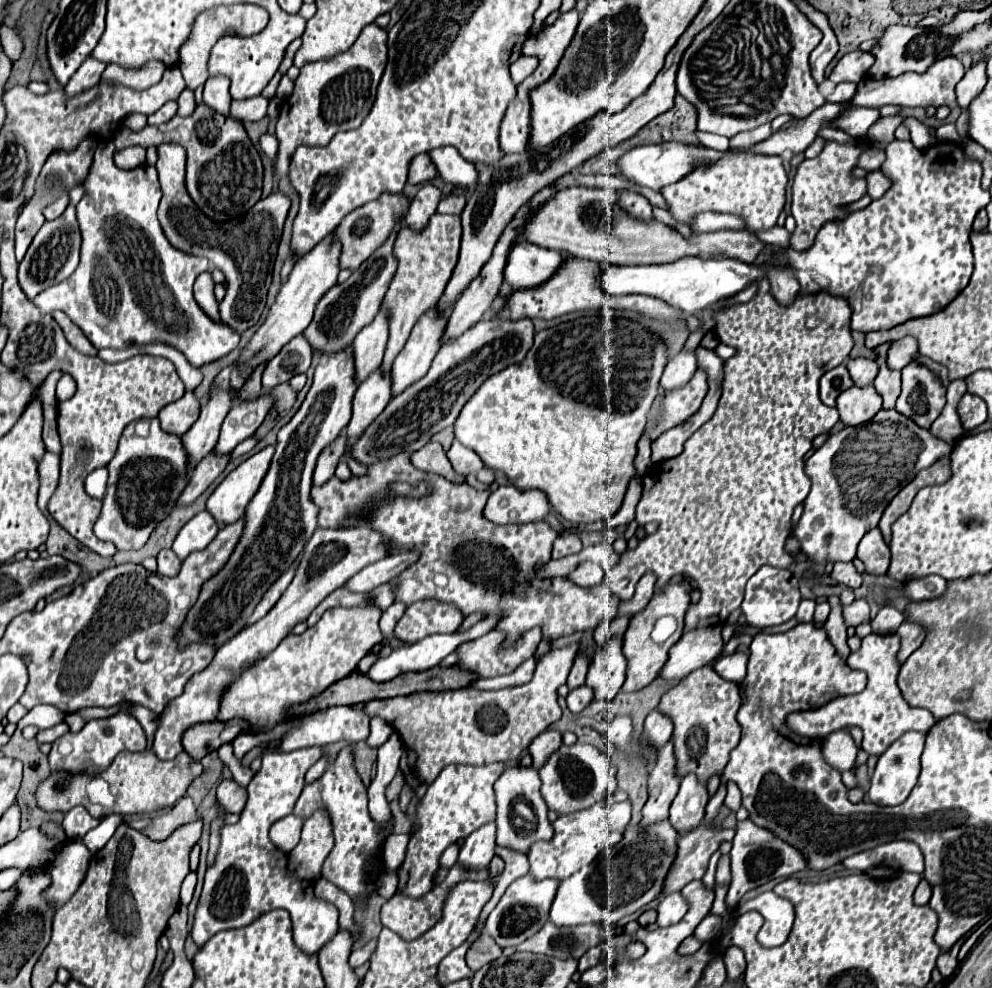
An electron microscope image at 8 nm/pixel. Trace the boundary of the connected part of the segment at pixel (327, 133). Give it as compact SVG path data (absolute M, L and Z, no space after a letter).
M370 23L362 29L354 45L328 61L314 61L300 69L294 91L282 101L276 137L280 141L278 159L274 165L274 179L288 177L290 157L300 145L326 145L340 131L360 127L362 119L370 113L376 99L376 89L386 67L386 29Z

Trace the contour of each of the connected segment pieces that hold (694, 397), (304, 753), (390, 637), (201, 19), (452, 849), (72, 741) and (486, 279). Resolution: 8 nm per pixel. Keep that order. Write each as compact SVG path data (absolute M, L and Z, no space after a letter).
M698 369L694 373L694 377L682 389L668 391L666 397L662 399L662 411L654 419L658 425L650 433L650 439L654 441L662 431L682 423L692 413L696 413L706 391L708 391L708 379L706 379L706 373L702 369Z
M320 747L296 749L290 753L268 751L262 755L262 767L246 787L248 801L238 823L222 825L220 829L216 861L206 871L204 889L190 933L198 947L202 947L214 933L252 923L260 913L272 909L286 909L290 913L294 941L308 955L318 954L326 941L338 933L338 909L314 897L314 881L306 883L286 875L286 853L278 851L268 837L270 825L292 813L294 803L304 787L304 775L314 761L320 759L320 755Z
M394 601L384 613L382 613L382 619L380 619L380 631L384 635L384 641L388 641L392 647L398 647L398 639L394 637L394 627L398 623L398 619L404 615L406 607L398 601Z
M256 5L216 7L214 11L204 11L202 15L198 15L188 41L180 48L180 71L184 75L186 87L188 89L196 89L208 77L206 59L210 55L210 47L214 47L214 43L222 35L226 35L226 31L234 31L236 35L244 35L246 37L246 35L260 33L266 25L268 25L268 11L264 7L256 7Z
M452 843L440 857L440 867L452 867L458 859L459 846L456 843Z
M122 701L120 711L106 717L106 719L90 719L78 733L68 731L66 735L58 737L52 743L52 751L50 751L50 769L52 771L66 771L72 775L84 773L84 775L98 775L102 773L106 767L110 767L110 763L114 761L114 757L124 751L124 749L134 749L134 751L144 751L146 749L146 733L142 729L142 725L138 723L138 719L130 713L132 703Z
M544 187L542 191L538 191L538 195L536 195L534 199L530 199L530 203L526 203L526 207L522 207L522 209L514 215L514 219L506 225L502 237L500 237L500 241L498 241L498 247L494 249L494 255L492 255L490 261L482 267L480 275L468 285L468 289L466 289L466 291L460 295L460 299L454 303L452 313L450 313L450 317L448 317L448 323L446 323L446 329L444 329L444 335L442 335L442 343L448 343L448 341L452 341L452 339L458 339L466 329L470 329L474 323L478 323L478 321L484 317L484 313L492 307L492 301L496 299L498 289L500 289L500 285L502 285L502 267L504 267L504 261L506 261L506 247L510 247L510 243L514 243L514 239L518 239L518 235L514 235L514 227L518 227L518 223L522 223L522 215L526 215L526 211L528 211L532 205L538 207L538 203L544 203L546 199L550 199L552 193L554 193L554 187Z

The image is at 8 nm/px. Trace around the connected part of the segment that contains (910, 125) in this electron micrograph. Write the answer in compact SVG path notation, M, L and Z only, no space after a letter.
M908 117L904 120L903 125L909 129L911 138L913 139L911 141L918 149L926 149L926 147L938 143L936 137L930 137L929 127L917 119Z

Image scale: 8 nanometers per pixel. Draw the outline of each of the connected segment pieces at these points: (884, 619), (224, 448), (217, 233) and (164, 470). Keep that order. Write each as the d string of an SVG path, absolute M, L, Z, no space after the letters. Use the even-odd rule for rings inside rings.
M886 603L870 621L870 625L874 633L894 633L904 619L905 616L897 616L897 610L890 603Z
M260 395L258 399L248 403L234 403L222 423L220 439L214 447L214 453L228 455L238 443L252 437L254 431L264 421L270 407L272 407L272 399L268 395Z
M160 145L158 147L158 177L162 187L162 201L158 209L158 219L166 239L180 251L206 257L210 265L220 267L226 275L228 289L226 297L220 303L220 317L224 323L230 323L238 333L244 333L252 327L266 305L266 293L272 281L272 249L276 259L276 249L282 235L282 225L286 213L290 209L290 199L282 193L272 193L266 199L260 199L248 213L242 217L240 225L216 223L206 217L192 197L186 191L184 183L184 167L186 167L186 151L176 145ZM218 259L220 265L218 265Z
M150 419L148 423L150 431L146 437L136 433L136 423L124 429L118 451L106 467L110 479L94 533L102 541L112 541L116 549L140 549L154 527L170 515L178 495L190 479L190 475L186 475L186 453L182 451L180 437L162 431L158 419Z

